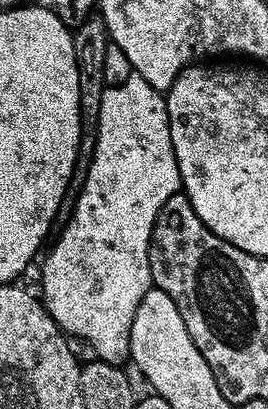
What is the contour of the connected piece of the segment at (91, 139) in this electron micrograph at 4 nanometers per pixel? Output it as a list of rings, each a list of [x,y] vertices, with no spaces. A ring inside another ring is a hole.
[[[91,17],[79,28],[74,30],[73,44],[75,45],[76,69],[79,70],[79,95],[80,95],[80,139],[79,153],[76,155],[75,169],[72,171],[72,179],[68,182],[67,190],[59,201],[59,207],[55,211],[55,217],[51,221],[50,236],[61,235],[67,227],[68,221],[74,216],[75,205],[78,204],[79,193],[83,191],[84,182],[87,179],[87,171],[91,165],[91,157],[94,156],[95,138],[98,136],[99,106],[106,83],[103,75],[103,61],[105,51],[111,44],[109,32],[104,20]]]

